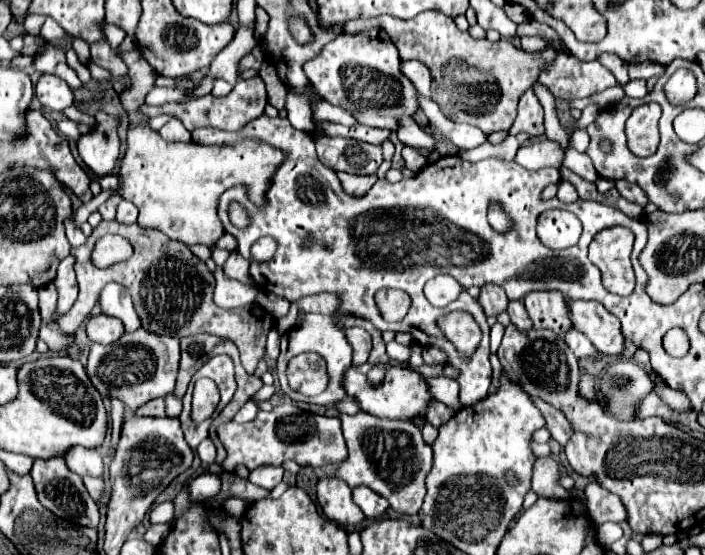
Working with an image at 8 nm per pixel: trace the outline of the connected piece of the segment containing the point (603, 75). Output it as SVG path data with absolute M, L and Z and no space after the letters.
M560 53L544 71L542 81L558 99L584 99L618 83L612 71L600 65L600 61L586 63L570 53Z

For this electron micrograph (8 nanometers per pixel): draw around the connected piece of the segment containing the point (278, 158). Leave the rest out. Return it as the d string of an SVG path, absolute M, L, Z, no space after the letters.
M138 47L122 53L122 61L128 67L128 75L132 79L132 87L120 95L120 101L128 113L128 139L126 139L126 155L120 167L120 185L118 189L102 190L89 202L83 203L74 211L74 224L80 226L88 217L106 202L112 193L124 195L130 203L140 209L138 225L158 229L170 239L176 239L186 245L206 245L212 247L220 235L224 233L222 223L218 219L218 197L232 185L244 183L248 187L250 197L256 197L256 205L262 205L264 193L270 185L272 175L284 161L284 153L260 141L238 141L234 145L218 147L218 145L196 145L190 143L168 143L158 131L148 127L148 117L140 111L144 105L144 97L154 87L156 73L144 61Z

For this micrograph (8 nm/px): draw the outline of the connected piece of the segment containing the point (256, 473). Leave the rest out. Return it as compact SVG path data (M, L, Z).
M264 465L260 469L254 469L250 471L250 481L254 485L260 485L264 489L274 489L280 481L282 481L282 473L284 469L282 467L274 467L274 465Z

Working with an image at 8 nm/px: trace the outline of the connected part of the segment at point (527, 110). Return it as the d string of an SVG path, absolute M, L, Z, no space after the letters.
M528 89L520 97L518 117L516 117L514 125L510 127L510 135L516 135L520 131L524 131L532 137L544 135L544 111L542 111L542 105L540 105L540 101L532 89Z

